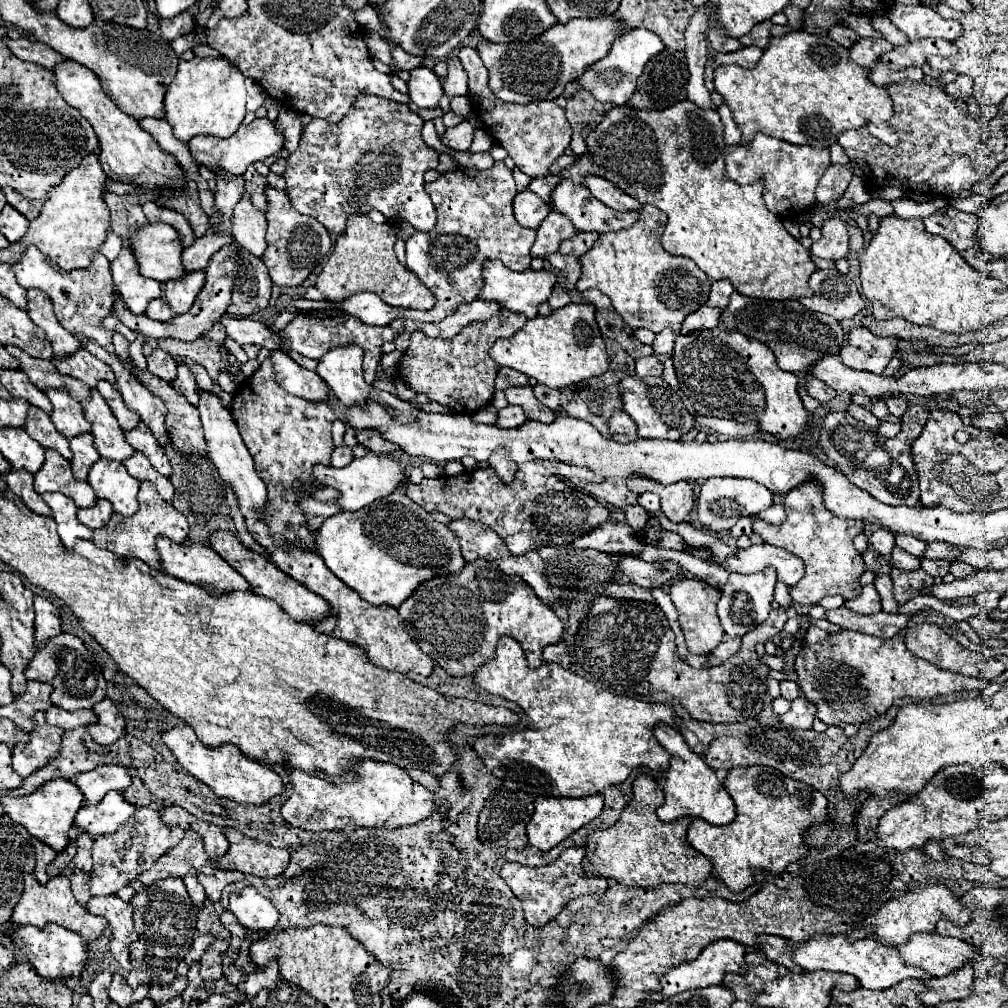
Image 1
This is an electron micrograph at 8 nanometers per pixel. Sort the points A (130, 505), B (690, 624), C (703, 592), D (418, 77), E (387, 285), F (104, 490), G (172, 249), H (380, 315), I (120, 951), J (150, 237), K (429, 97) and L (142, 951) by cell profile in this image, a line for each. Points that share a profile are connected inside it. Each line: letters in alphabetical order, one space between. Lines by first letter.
A F
B C
D K
E
G J
H
I
L

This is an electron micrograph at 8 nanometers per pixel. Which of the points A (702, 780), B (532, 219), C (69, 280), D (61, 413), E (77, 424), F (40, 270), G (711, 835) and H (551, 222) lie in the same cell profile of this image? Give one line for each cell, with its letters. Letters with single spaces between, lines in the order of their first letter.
A
B
C F
D E
G
H

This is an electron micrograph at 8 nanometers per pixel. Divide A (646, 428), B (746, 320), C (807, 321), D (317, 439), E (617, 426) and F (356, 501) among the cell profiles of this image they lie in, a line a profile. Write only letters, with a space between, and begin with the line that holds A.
A
B C
D
E
F

